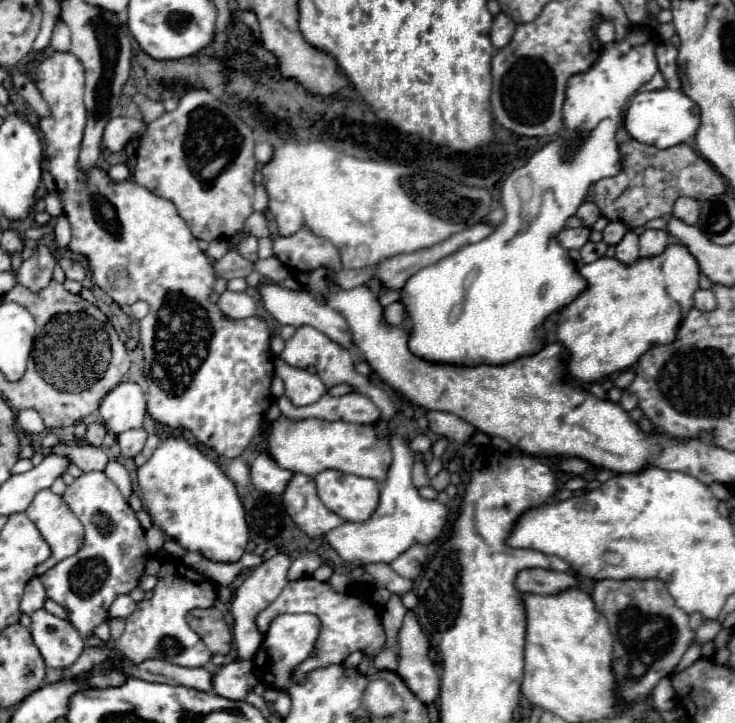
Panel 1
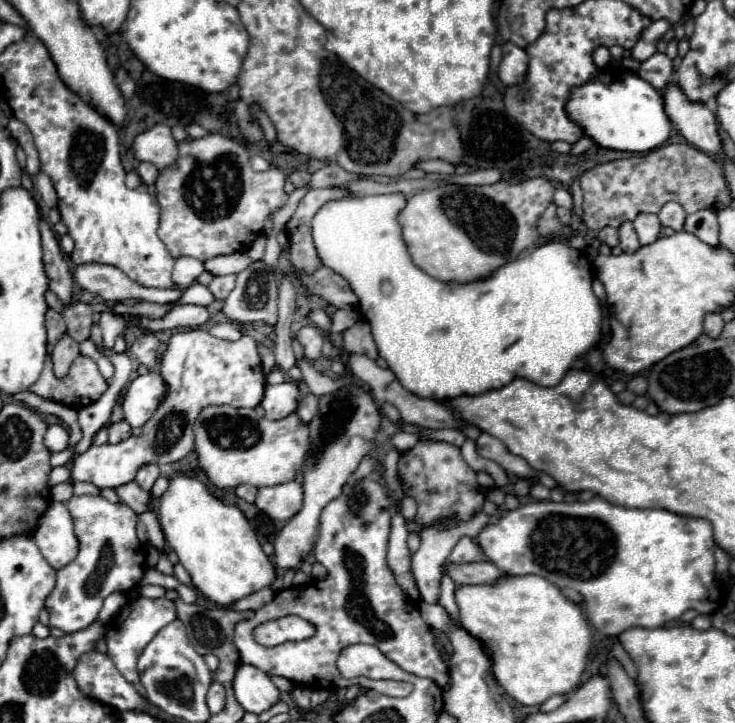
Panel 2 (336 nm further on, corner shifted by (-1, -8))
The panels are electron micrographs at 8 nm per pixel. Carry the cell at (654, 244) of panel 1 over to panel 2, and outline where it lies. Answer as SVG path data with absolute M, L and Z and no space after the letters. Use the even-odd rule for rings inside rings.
M639 213L639 217L635 217L633 225L635 225L635 231L639 235L641 245L649 245L649 243L659 239L661 223L659 223L657 215L653 215L653 213Z

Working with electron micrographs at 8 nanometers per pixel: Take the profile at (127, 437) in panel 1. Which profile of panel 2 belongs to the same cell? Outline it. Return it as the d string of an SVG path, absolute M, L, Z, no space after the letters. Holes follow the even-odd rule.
M145 465L145 467L139 469L135 481L137 481L137 485L139 485L141 489L151 491L153 483L157 481L157 477L159 477L159 465Z

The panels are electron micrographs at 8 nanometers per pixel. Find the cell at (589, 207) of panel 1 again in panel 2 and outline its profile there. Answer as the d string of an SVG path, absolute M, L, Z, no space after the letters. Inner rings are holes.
M559 187L559 189L555 191L553 203L555 203L557 207L565 207L565 209L571 209L571 207L573 207L573 199L571 199L571 193L569 193L567 189Z

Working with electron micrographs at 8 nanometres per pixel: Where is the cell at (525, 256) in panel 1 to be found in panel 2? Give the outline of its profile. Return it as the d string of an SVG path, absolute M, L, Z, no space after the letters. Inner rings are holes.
M403 193L355 195L355 197L335 199L335 201L329 201L327 205L323 205L319 209L319 213L313 217L311 231L313 231L313 243L315 243L315 249L319 253L319 259L323 261L325 267L339 273L351 285L353 293L359 297L359 313L363 315L363 319L371 327L379 357L383 357L387 361L389 369L395 373L399 383L409 393L415 393L417 397L433 399L433 401L441 403L445 399L453 399L453 397L461 397L461 395L479 395L479 393L485 393L491 389L501 389L503 385L511 383L515 377L523 377L535 385L551 387L563 379L563 375L569 371L569 367L579 357L583 357L591 347L595 347L599 343L599 339L601 339L601 305L599 305L599 299L595 297L595 293L591 289L593 265L589 263L587 257L581 259L581 251L577 251L573 247L537 247L531 253L523 255L523 259L517 259L513 263L499 267L485 281L473 281L473 283L465 283L465 285L443 283L443 281L437 281L431 275L423 273L417 265L413 265L411 255L407 253L407 245L405 245L403 235L401 235L401 225L399 225L399 211L403 211L403 205L407 205L407 195L403 195ZM519 341L525 341L525 347L513 347Z

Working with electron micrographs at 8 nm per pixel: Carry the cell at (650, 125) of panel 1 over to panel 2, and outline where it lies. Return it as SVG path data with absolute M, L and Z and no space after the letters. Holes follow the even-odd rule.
M599 71L599 75L575 89L567 101L567 115L577 125L583 125L597 145L617 151L651 151L661 147L671 133L671 121L663 109L663 97L647 81L635 73Z

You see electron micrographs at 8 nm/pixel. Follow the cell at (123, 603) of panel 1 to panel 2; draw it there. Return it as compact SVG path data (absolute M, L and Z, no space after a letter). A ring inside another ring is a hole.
M111 593L111 595L105 599L105 603L103 603L101 611L99 611L99 619L101 619L103 623L107 623L107 621L125 605L125 601L127 601L127 595L125 595L125 593Z

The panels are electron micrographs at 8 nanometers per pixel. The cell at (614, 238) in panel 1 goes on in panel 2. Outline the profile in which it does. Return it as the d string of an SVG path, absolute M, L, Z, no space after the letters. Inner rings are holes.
M605 227L605 229L601 229L599 235L597 235L597 239L599 239L601 243L607 243L609 247L615 247L615 245L619 243L619 235L617 235L617 229L615 229L615 227Z

